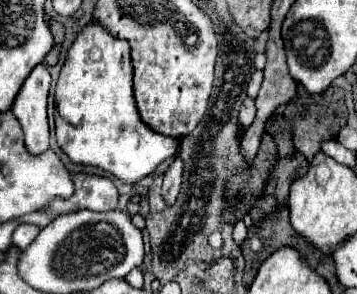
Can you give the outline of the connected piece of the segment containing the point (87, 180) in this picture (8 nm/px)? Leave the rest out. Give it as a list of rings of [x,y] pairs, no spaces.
[[[74,174],[74,184],[76,192],[72,198],[62,202],[60,198],[54,200],[48,206],[48,214],[60,216],[60,214],[70,214],[80,208],[90,208],[96,212],[108,212],[116,208],[118,202],[118,190],[112,180],[102,178],[102,176],[82,176]]]

